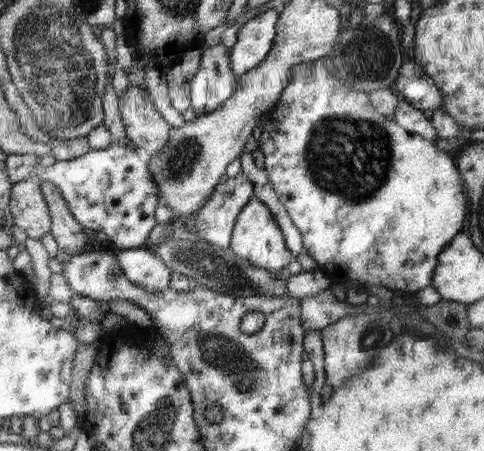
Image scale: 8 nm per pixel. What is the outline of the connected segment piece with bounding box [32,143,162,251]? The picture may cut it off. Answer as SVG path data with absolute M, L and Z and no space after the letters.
M112 143L104 150L90 149L74 160L56 160L51 166L39 167L32 178L55 184L74 218L86 231L106 234L108 246L114 251L149 247L151 233L160 224L156 220L156 208L162 201L160 188L156 188L148 161L141 160L136 150L130 150L130 144Z

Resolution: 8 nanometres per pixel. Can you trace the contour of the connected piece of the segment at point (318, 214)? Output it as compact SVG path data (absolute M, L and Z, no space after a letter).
M330 56L298 64L291 70L291 83L284 88L276 108L262 118L265 135L262 133L257 146L264 154L263 169L267 172L269 183L276 191L280 202L286 207L292 222L302 232L304 249L318 263L321 272L324 272L328 279L332 278L331 282L340 282L340 278L346 278L346 280L366 282L370 287L384 286L393 291L403 290L412 295L430 286L438 264L438 254L447 248L448 242L464 228L464 220L466 220L468 198L464 194L465 180L462 180L463 176L460 176L461 172L458 172L459 168L456 168L458 162L454 162L434 142L408 132L403 126L396 124L391 116L380 113L371 103L371 97L366 92L340 80L336 76L336 68Z

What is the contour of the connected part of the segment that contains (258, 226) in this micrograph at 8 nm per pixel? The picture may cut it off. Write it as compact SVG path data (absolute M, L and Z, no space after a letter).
M252 197L246 205L242 207L240 213L236 217L233 232L231 234L231 246L229 247L238 256L246 260L249 264L256 268L262 268L274 274L284 269L284 266L290 264L291 251L286 246L286 241L282 230L279 228L278 222L262 201L256 197Z

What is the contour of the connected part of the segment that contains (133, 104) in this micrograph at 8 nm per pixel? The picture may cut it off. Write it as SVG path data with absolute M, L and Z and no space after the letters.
M130 85L119 102L120 116L130 144L148 150L151 156L162 152L170 139L172 126L156 110L149 92Z

